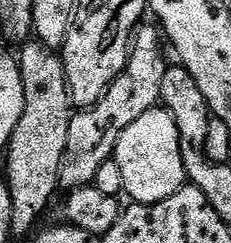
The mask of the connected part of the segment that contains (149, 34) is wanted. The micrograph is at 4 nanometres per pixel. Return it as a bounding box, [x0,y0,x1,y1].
[59,23,169,189]

